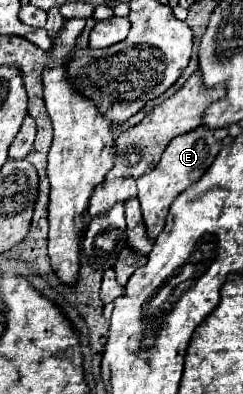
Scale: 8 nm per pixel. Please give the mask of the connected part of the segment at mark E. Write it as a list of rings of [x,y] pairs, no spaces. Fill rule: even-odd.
[[[195,128],[183,136],[177,136],[175,140],[171,140],[171,144],[165,148],[159,164],[145,176],[141,176],[137,180],[137,198],[141,202],[141,212],[143,212],[143,220],[147,226],[147,238],[151,242],[157,240],[157,236],[163,232],[165,228],[165,218],[169,212],[171,202],[191,184],[195,184],[213,164],[215,156],[221,150],[221,140],[227,136],[227,128],[219,128],[219,130],[207,130],[207,128]]]

